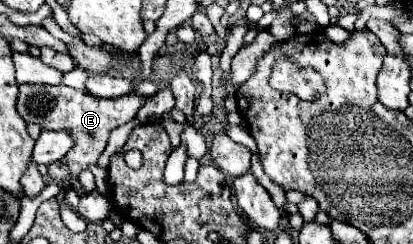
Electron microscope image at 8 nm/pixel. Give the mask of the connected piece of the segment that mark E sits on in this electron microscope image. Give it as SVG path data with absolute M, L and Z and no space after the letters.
M20 85L16 109L26 123L30 119L30 121L38 123L42 129L50 129L50 131L68 129L68 133L72 135L72 141L74 141L72 151L68 151L68 155L64 155L64 159L60 159L60 163L48 165L48 177L56 183L66 185L70 181L70 177L78 177L80 171L88 169L90 165L94 165L98 161L100 153L104 151L104 147L108 143L110 131L132 121L136 117L138 109L148 99L150 97L142 97L138 93L128 93L128 95L122 95L120 99L96 99L94 95L88 95L88 91L72 89L66 85L56 85L56 87L52 87L52 85Z

